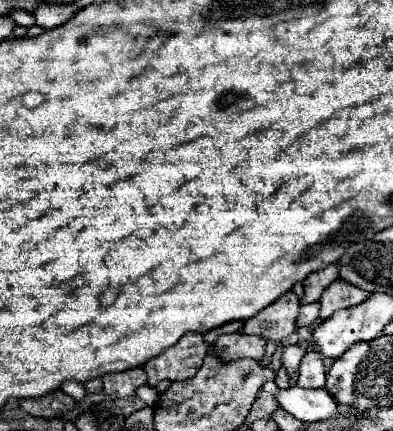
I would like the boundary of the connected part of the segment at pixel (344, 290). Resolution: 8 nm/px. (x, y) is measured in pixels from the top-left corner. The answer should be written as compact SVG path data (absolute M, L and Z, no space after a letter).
M335 280L335 282L325 290L325 294L323 294L321 300L319 300L319 302L321 302L319 318L321 318L321 320L327 320L333 312L343 310L343 308L357 306L357 304L365 302L369 296L371 296L371 292L361 290L361 288L353 286L351 282L339 282L339 280Z

